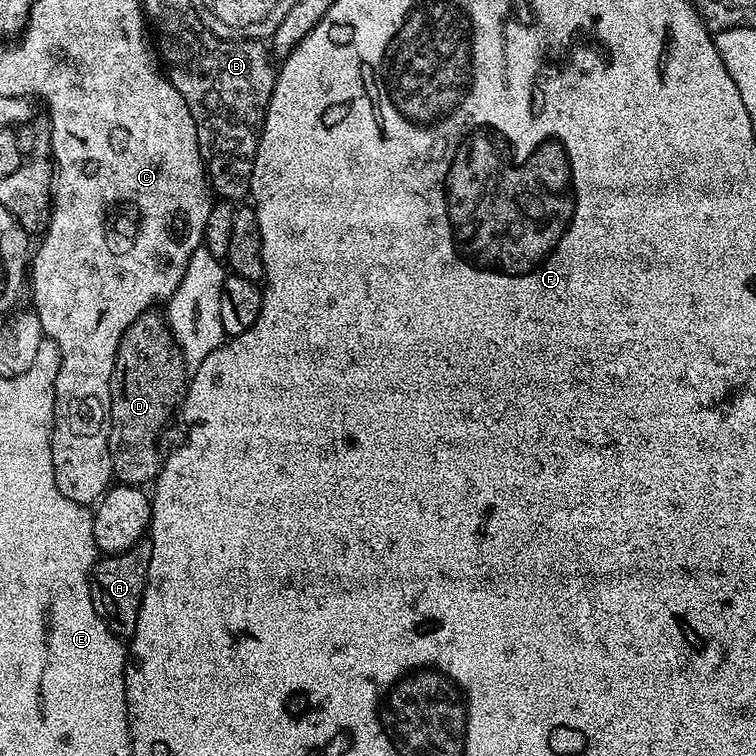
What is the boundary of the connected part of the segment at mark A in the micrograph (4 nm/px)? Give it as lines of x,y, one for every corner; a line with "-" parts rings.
141,542
130,550
114,552
96,561
90,577
94,610
98,610
98,614
106,622
106,626
110,626
110,630
115,636
130,638
136,632
151,557
151,543

